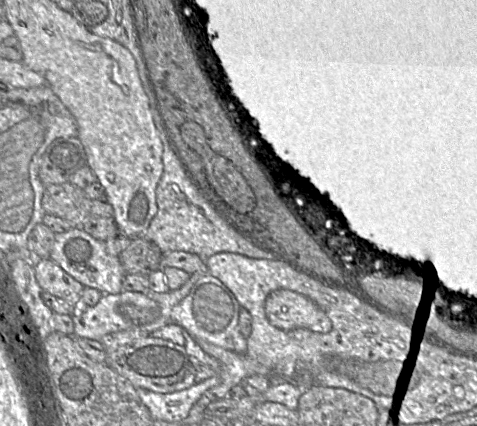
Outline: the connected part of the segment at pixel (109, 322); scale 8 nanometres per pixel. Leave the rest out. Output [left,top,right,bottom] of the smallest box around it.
[72,291,158,342]

